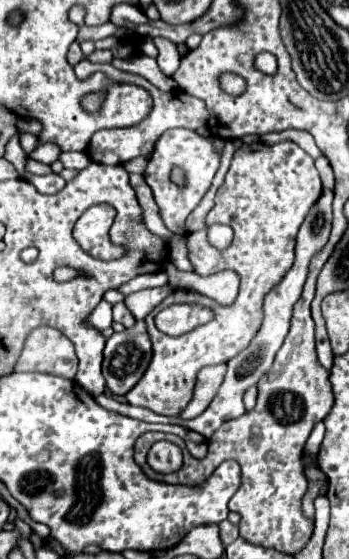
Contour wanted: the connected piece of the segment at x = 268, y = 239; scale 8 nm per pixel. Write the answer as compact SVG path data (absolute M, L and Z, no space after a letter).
M252 143L242 145L232 159L232 165L226 173L224 185L216 193L216 205L206 217L206 227L214 223L230 225L234 229L234 241L228 249L216 249L208 243L206 231L196 231L188 235L190 261L198 275L214 275L216 271L232 269L240 277L238 305L222 307L216 301L188 289L178 289L164 299L162 305L170 307L172 303L202 303L214 311L214 319L182 337L162 337L154 325L154 317L146 317L146 327L152 339L154 357L138 385L126 395L130 405L146 407L160 415L180 415L192 399L196 375L206 365L228 363L240 351L244 351L258 332L262 319L262 304L266 293L274 289L288 273L294 263L294 245L296 233L318 201L322 193L320 177L310 159L296 143Z

